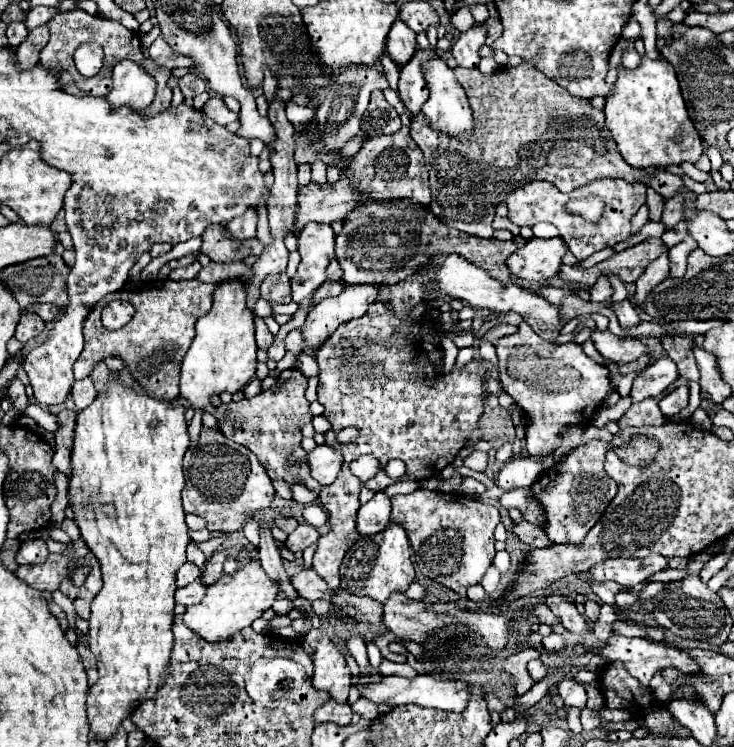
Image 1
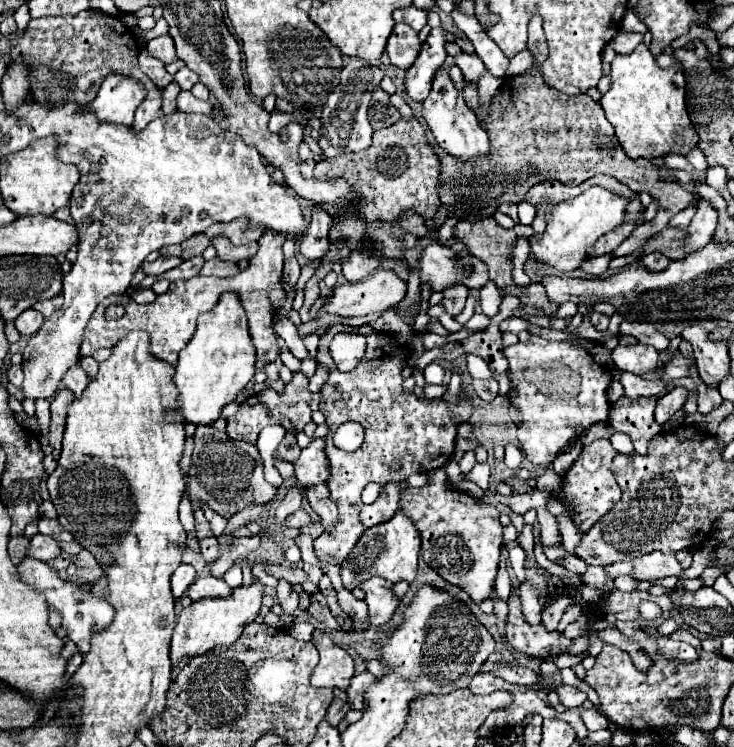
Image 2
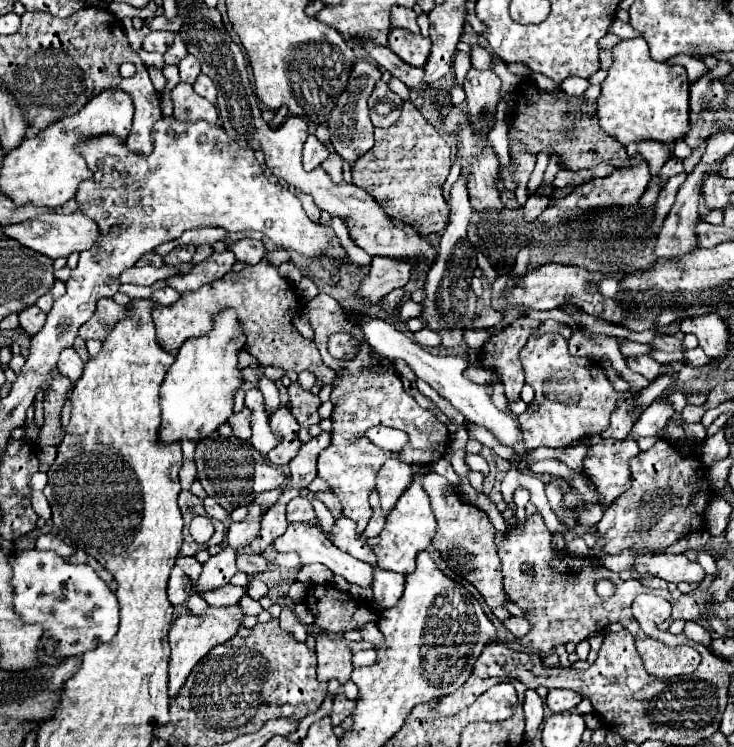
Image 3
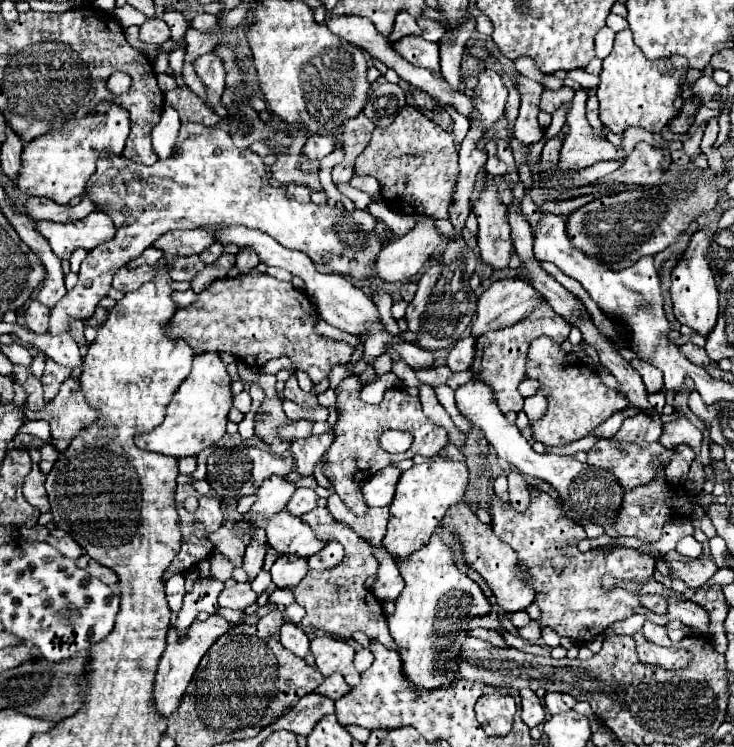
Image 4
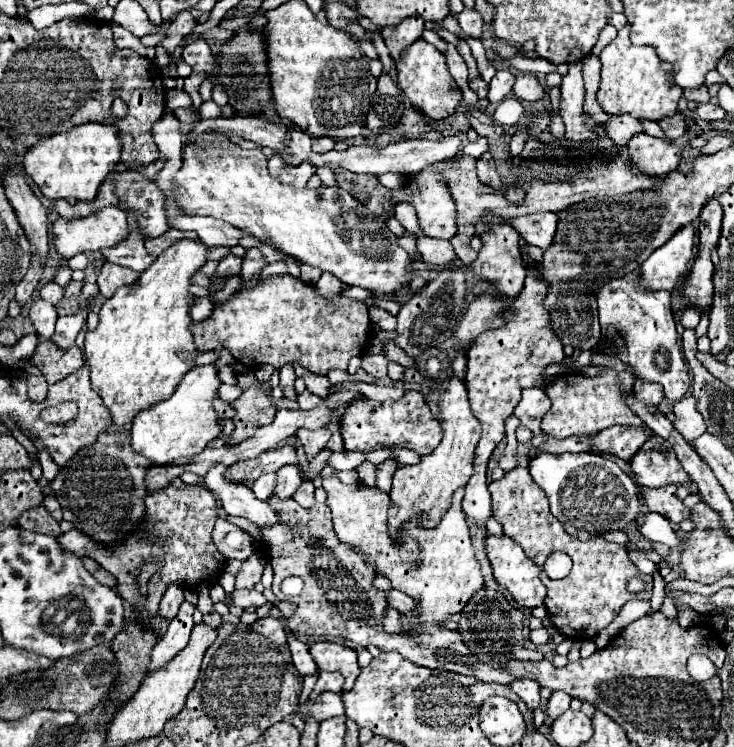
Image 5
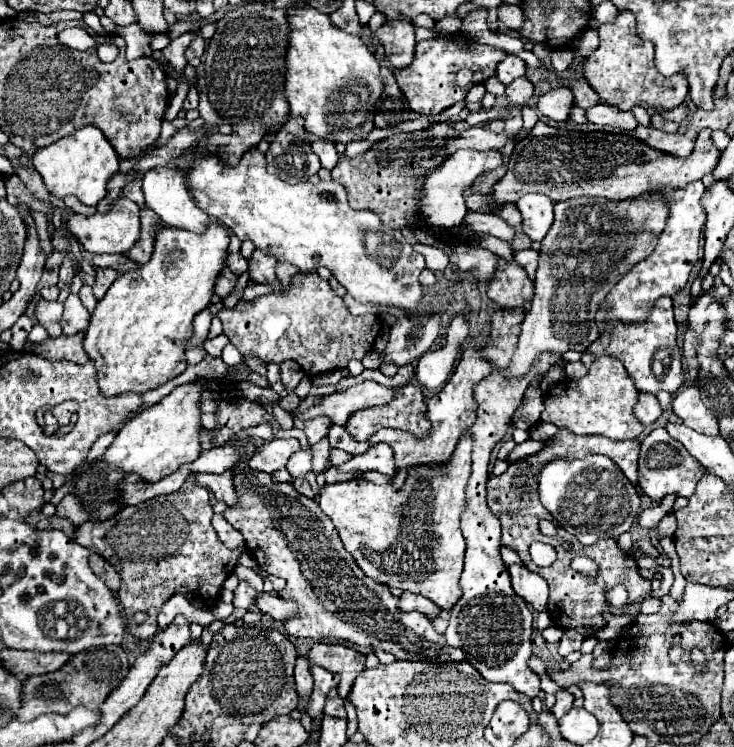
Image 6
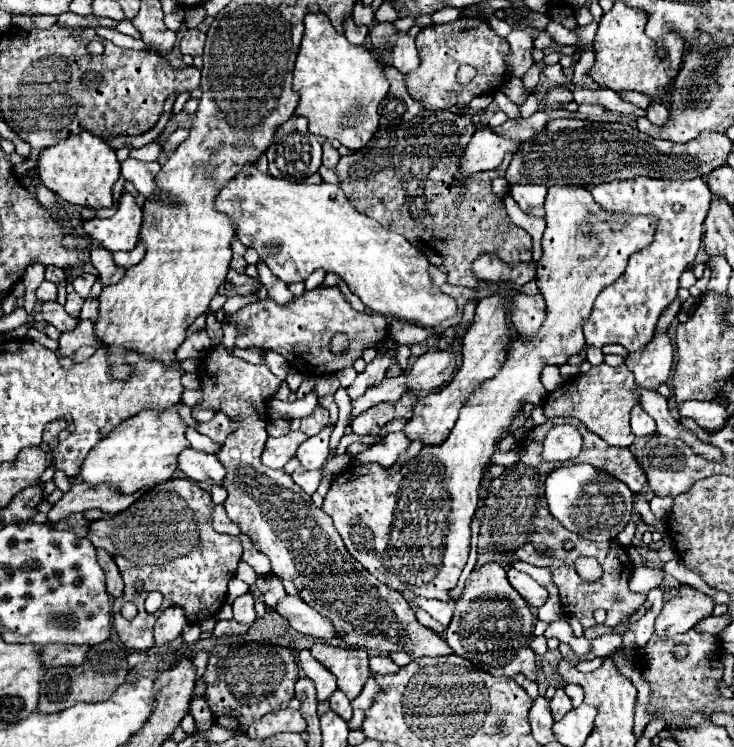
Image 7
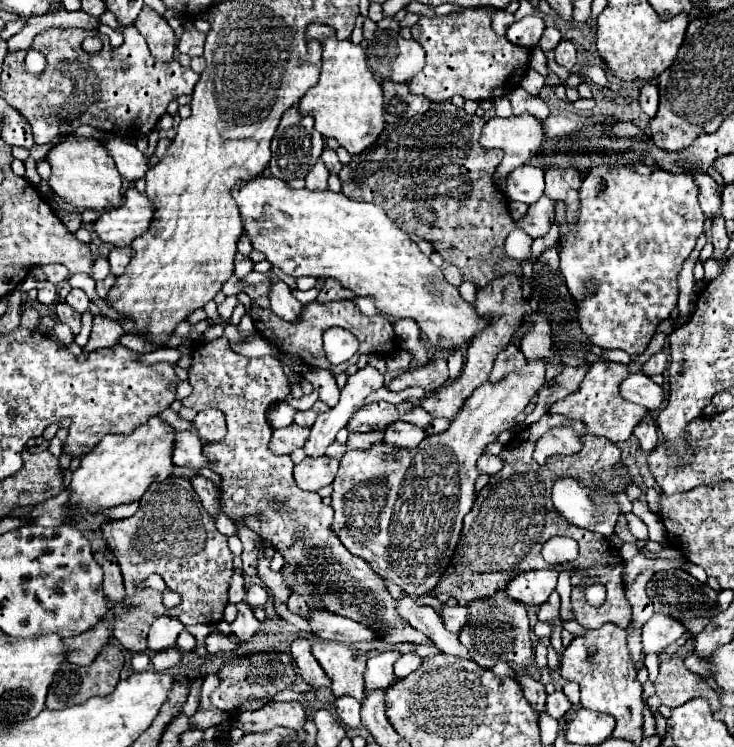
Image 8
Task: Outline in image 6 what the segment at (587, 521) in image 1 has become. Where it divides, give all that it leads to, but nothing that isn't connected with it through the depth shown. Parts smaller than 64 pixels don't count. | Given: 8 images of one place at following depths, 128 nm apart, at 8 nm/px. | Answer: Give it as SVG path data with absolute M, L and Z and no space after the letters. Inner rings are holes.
M654 428L640 444L640 460L638 460L638 480L646 496L652 500L662 500L666 494L676 492L678 496L690 498L694 494L694 488L698 480L704 476L704 468L694 460L694 456L688 456L686 448L668 436L664 428Z

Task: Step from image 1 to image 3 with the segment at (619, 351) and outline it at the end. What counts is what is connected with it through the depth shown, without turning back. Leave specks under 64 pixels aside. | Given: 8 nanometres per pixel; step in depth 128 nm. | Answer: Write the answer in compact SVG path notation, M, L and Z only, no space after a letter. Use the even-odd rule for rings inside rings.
M642 354L642 356L628 356L626 358L626 366L632 372L642 374L648 380L656 380L662 374L662 366L650 356L650 354Z

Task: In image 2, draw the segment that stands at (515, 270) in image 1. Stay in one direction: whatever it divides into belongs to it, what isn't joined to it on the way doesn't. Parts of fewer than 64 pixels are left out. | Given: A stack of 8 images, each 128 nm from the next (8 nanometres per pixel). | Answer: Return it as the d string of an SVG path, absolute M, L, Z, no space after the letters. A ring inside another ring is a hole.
M592 186L580 196L560 202L552 210L552 218L546 226L544 234L534 234L530 242L530 258L542 264L548 264L560 272L570 272L586 260L586 250L606 232L620 226L626 216L626 200L620 196L614 196L612 192L606 192L600 186Z

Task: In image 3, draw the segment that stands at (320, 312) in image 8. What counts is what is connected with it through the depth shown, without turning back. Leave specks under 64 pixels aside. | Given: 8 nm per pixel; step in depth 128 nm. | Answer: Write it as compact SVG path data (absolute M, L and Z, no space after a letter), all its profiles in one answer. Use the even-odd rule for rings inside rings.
M266 256L254 266L246 266L240 272L230 272L224 278L214 280L194 292L180 294L180 298L170 306L160 304L152 308L158 344L170 354L172 350L176 352L188 338L210 332L212 314L218 314L224 308L234 308L238 312L244 334L248 336L246 352L250 352L260 362L260 366L276 366L294 372L312 370L320 386L332 384L336 372L320 362L320 352L316 344L302 338L292 324L292 318L300 312L300 300L296 298L294 288L276 272L276 266L272 266ZM172 308L176 310L172 312Z

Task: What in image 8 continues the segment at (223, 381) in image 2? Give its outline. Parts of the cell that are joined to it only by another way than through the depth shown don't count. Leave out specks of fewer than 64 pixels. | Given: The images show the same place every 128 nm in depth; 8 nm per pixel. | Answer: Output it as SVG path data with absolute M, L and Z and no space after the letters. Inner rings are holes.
M152 416L130 436L106 436L98 448L82 458L78 470L72 474L70 506L76 510L76 514L80 516L84 512L100 512L118 504L130 504L140 500L152 482L166 480L174 470L174 432L176 430L160 416Z

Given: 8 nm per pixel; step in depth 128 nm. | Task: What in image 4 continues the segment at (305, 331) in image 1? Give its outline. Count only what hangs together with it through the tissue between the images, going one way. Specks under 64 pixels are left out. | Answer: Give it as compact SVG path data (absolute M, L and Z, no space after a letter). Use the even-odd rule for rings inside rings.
M416 216L418 226L402 238L382 246L376 260L376 272L382 282L408 282L428 262L430 254L444 242L434 228L434 218Z

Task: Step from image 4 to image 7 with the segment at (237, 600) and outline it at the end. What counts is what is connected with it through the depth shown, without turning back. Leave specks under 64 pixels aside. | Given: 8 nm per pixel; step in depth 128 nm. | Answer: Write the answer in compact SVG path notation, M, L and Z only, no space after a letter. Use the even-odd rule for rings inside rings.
M284 596L282 600L278 600L276 612L282 618L286 618L290 622L290 626L294 630L298 630L300 634L308 634L308 636L314 636L320 640L336 638L336 632L334 632L330 620L320 616L314 608L310 608L298 596Z

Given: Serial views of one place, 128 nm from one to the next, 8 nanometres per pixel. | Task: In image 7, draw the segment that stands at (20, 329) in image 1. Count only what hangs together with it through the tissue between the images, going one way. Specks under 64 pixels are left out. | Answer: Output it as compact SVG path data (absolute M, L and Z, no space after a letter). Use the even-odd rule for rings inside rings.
M44 302L40 312L42 312L42 318L44 318L48 324L52 324L58 332L70 332L70 330L74 330L76 324L78 324L76 318L72 318L70 314L66 316L64 306L58 304L58 302Z

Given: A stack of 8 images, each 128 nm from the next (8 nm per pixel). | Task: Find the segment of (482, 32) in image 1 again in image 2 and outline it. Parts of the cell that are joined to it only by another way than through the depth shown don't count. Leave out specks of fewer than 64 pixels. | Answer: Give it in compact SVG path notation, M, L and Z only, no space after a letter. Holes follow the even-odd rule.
M462 52L458 58L454 58L454 62L462 70L466 82L478 82L480 74L484 72L484 62L478 58L478 54Z

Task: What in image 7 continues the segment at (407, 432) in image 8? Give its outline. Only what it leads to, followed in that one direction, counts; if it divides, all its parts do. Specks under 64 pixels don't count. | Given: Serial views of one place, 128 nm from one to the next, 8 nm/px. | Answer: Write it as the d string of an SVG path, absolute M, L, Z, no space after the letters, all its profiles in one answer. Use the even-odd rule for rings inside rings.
M402 432L386 434L380 440L380 446L370 446L370 450L366 448L360 454L356 454L356 462L358 464L380 464L382 468L390 468L400 456L400 452L408 448L408 444L410 440Z

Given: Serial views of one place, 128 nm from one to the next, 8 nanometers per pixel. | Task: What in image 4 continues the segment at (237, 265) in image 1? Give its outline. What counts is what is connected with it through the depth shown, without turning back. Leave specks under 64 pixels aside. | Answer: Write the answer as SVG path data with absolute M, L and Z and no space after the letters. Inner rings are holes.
M222 254L216 262L208 264L202 272L198 272L194 276L194 280L190 282L192 284L192 290L198 294L202 292L206 286L210 286L214 280L220 280L220 278L226 278L228 270L234 266L234 256L232 254Z

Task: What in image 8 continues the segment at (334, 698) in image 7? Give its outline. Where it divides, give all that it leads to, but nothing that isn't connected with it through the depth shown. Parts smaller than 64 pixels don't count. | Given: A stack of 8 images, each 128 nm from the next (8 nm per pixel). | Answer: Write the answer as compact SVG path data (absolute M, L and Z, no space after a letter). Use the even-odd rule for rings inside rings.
M340 696L334 702L336 714L348 728L360 728L360 702L352 696Z

